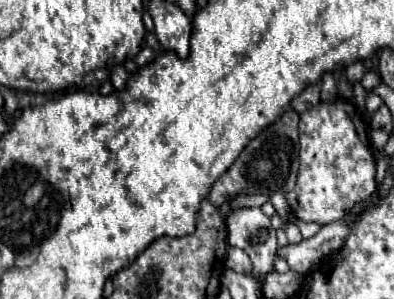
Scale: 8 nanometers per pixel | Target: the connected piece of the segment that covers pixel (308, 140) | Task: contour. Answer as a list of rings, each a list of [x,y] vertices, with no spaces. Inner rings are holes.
[[[321,102],[319,106],[305,110],[299,122],[299,138],[297,186],[287,194],[287,202],[299,220],[315,222],[319,226],[341,220],[357,202],[367,200],[377,190],[375,158],[367,126],[363,124],[361,112],[351,102]]]

